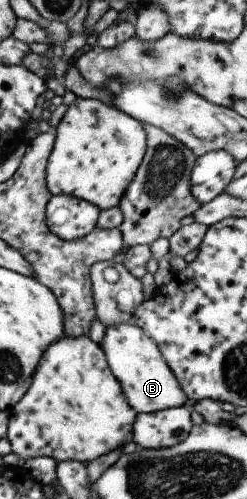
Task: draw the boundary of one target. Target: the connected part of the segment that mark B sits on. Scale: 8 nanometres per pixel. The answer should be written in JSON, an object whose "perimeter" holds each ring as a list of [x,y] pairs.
{"perimeter":[[[126,322],[105,328],[100,347],[109,370],[136,414],[177,408],[188,401],[156,344],[138,326]]]}

